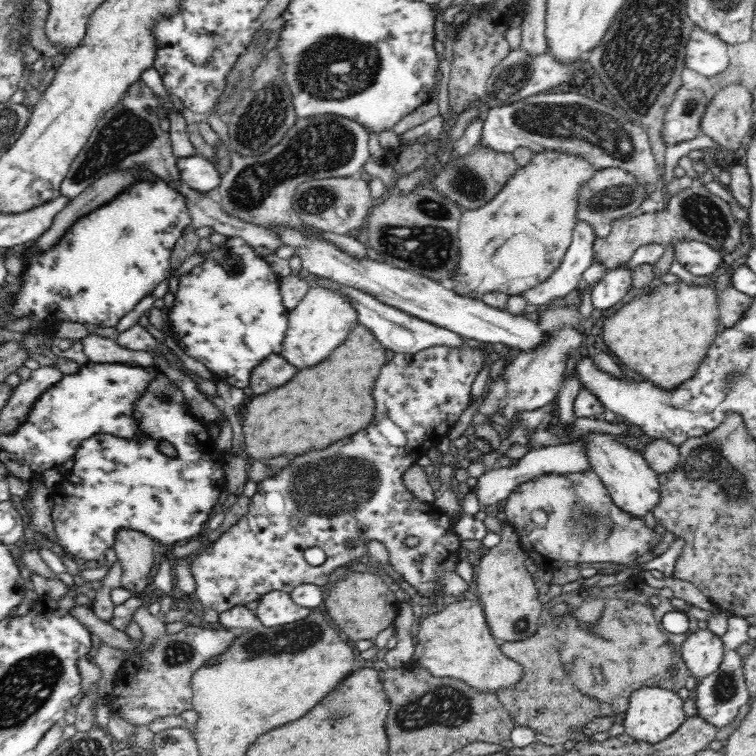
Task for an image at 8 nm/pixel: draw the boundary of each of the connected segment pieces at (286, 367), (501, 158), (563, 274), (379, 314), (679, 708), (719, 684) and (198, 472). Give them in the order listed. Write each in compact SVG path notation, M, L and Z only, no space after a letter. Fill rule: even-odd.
M270 354L252 370L250 388L254 394L266 394L270 388L286 384L292 376L296 376L296 372L298 370L294 370L294 366L290 366L282 356Z
M476 145L464 158L453 158L446 162L444 169L436 174L432 188L454 201L461 209L474 210L490 202L518 167L512 153L504 154L484 145Z
M579 220L574 227L572 242L562 258L560 266L550 274L548 280L523 292L532 314L542 304L550 302L557 296L564 297L578 288L582 274L594 263L594 240L598 236L592 226Z
M318 277L317 285L330 290L339 290L357 312L358 322L370 329L376 340L380 342L384 349L388 349L390 354L417 354L425 349L432 348L432 346L447 346L454 349L462 349L462 346L467 346L462 337L455 332L420 320L414 315L402 312L400 309L388 306L380 302L376 297L361 290L346 285L339 285L337 282L324 277Z
M641 687L630 694L628 708L625 711L623 725L625 733L639 741L646 741L654 744L668 738L687 719L684 711L687 708L686 702L678 693L661 687Z
M730 615L728 618L728 630L726 634L721 636L724 643L724 654L720 666L709 674L698 680L696 697L694 699L694 705L697 705L698 715L700 715L706 722L714 725L717 729L728 726L731 722L734 723L738 712L740 712L740 706L744 706L748 702L748 688L744 683L742 660L736 653L735 648L738 648L740 644L744 644L748 637L748 629L750 627L749 622L745 617L738 617L736 615Z
M158 371L146 386L146 394L136 400L134 418L144 430L142 438L126 440L112 434L96 434L86 442L80 442L74 454L74 468L52 488L52 520L56 544L68 552L75 562L104 562L106 550L113 548L118 530L137 530L147 534L160 546L174 549L179 540L202 534L212 516L212 508L226 489L226 477L222 455L210 436L207 425L190 410L182 390L172 384L165 373ZM158 442L169 442L178 456L170 458L158 448Z

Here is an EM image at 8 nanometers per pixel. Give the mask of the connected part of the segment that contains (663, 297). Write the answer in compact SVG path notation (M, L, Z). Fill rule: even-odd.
M680 280L674 284L656 282L647 294L635 295L629 302L623 302L604 322L602 338L610 354L618 358L624 366L659 388L674 390L694 377L694 370L698 370L702 365L709 346L714 342L720 329L718 295L715 287L709 283L688 284Z

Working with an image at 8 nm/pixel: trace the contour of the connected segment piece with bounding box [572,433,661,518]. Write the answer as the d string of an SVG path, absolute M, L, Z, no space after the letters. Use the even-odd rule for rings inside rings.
M591 433L572 441L580 441L584 445L592 471L600 477L614 504L620 510L638 518L644 518L648 512L653 512L654 506L657 506L661 498L658 473L650 468L639 452L619 442L614 435Z

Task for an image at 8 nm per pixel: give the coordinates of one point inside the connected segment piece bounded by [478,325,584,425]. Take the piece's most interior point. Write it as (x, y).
(533, 379)

